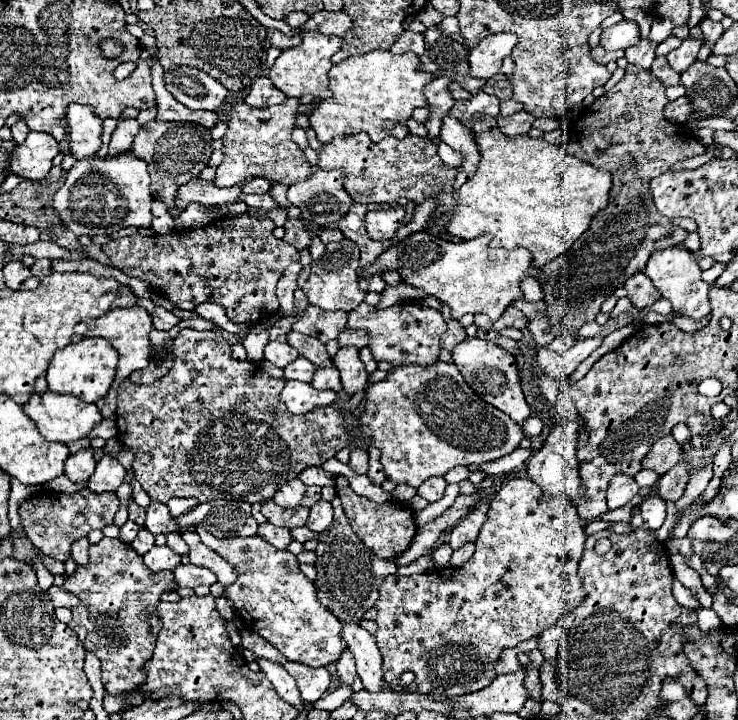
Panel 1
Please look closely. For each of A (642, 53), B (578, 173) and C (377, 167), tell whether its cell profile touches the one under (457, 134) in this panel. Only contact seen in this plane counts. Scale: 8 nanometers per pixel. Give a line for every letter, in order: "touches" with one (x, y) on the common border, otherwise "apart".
A: apart
B: touches (478, 161)
C: touches (454, 181)

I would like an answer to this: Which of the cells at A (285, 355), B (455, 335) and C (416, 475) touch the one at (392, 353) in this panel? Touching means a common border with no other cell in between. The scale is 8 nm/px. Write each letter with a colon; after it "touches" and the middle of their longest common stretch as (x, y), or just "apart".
A: apart
B: touches (444, 331)
C: touches (416, 363)

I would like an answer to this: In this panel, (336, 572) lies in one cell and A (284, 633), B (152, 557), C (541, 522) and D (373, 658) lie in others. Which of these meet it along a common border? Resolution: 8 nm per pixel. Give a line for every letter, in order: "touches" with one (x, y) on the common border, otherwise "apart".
A: touches (324, 605)
B: apart
C: touches (380, 585)
D: touches (350, 622)

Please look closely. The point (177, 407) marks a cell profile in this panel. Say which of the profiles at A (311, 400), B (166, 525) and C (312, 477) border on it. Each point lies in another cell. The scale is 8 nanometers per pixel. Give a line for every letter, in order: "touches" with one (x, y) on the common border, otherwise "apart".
A: touches (293, 412)
B: touches (159, 502)
C: touches (306, 467)

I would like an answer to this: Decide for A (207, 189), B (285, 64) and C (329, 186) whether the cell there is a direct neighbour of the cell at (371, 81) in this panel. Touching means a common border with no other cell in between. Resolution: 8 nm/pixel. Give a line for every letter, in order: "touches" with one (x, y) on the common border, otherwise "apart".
A: apart
B: touches (328, 85)
C: apart

